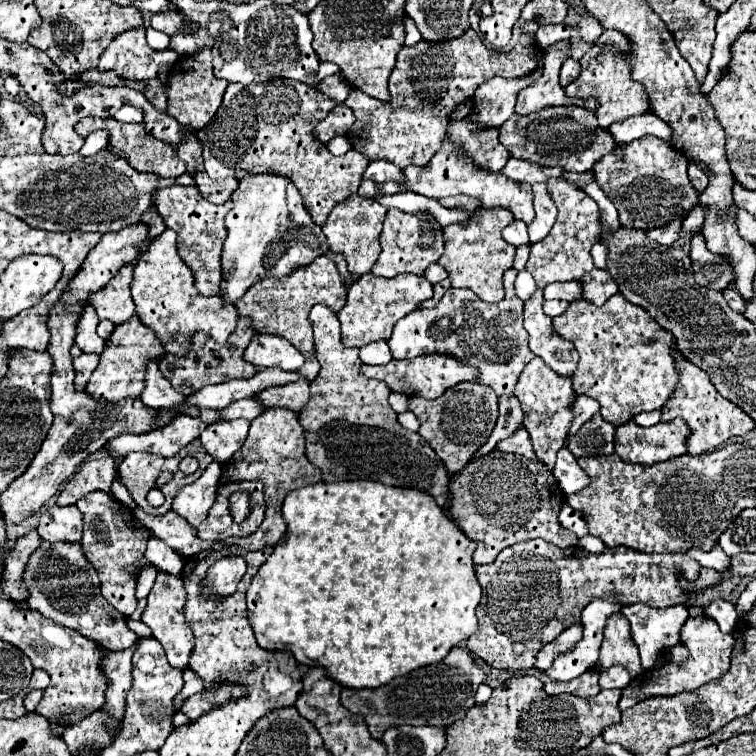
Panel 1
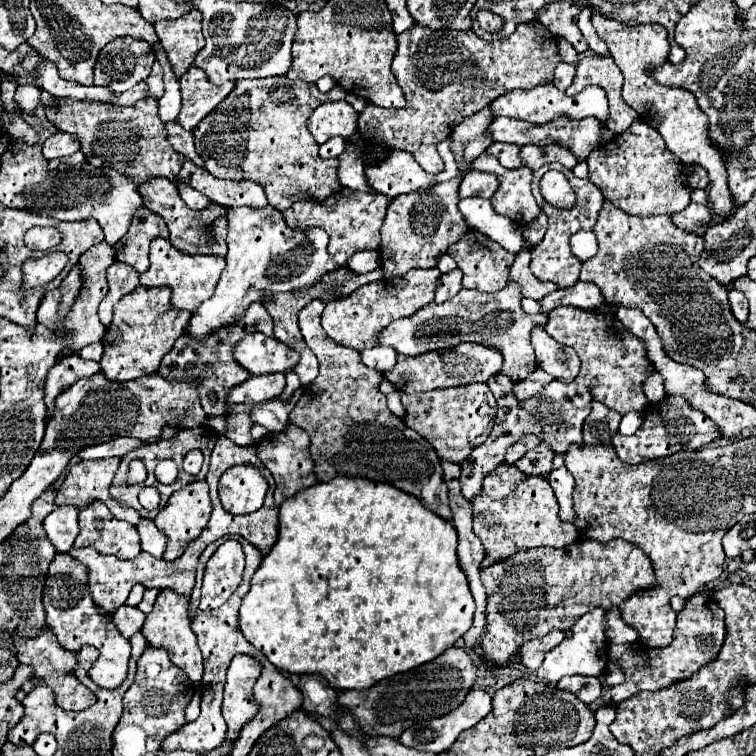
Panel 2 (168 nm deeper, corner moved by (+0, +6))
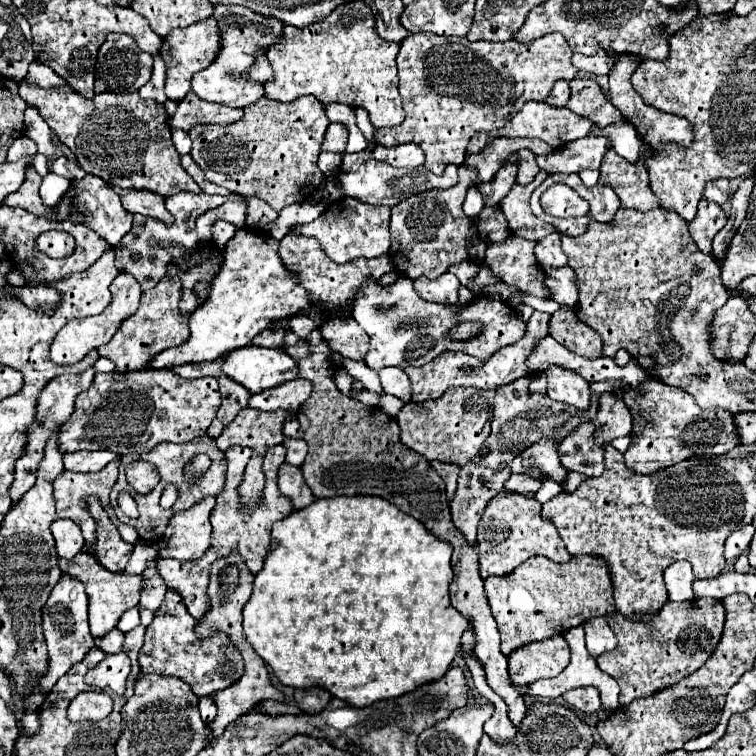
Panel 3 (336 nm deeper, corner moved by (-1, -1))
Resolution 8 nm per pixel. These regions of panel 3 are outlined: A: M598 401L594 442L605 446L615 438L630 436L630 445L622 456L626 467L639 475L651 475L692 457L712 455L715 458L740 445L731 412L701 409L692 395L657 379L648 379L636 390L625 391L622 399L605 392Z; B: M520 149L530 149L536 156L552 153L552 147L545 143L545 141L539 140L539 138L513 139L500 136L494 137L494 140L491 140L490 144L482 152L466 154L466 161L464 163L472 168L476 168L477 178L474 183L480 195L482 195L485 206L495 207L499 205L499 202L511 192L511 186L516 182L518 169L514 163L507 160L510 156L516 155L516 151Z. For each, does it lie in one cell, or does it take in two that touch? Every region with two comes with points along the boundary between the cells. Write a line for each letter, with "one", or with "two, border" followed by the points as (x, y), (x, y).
A: two, border (622, 399), (631, 415), (630, 435)
B: two, border (506, 160), (488, 180), (480, 182), (476, 186)

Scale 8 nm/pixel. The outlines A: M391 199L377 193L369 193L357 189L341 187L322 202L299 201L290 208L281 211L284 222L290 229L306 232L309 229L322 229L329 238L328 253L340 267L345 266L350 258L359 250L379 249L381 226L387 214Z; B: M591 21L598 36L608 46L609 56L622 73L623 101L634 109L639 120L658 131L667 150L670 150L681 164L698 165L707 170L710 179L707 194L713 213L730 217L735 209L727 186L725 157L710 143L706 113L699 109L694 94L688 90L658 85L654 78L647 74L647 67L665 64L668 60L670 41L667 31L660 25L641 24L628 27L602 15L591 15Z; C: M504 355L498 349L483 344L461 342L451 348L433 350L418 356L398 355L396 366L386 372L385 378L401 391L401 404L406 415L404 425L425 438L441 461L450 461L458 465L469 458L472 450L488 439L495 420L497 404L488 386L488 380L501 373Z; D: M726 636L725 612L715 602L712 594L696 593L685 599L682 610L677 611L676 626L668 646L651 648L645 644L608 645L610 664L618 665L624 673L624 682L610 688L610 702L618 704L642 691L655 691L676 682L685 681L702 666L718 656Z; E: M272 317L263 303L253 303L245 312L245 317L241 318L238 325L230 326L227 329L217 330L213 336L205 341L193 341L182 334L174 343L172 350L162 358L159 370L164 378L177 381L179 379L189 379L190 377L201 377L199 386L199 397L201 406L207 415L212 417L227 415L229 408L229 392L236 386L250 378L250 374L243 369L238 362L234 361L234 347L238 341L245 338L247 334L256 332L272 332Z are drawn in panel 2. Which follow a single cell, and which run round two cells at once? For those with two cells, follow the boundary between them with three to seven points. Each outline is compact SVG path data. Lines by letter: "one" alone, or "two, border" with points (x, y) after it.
A: one
B: one
C: two, border (487, 383), (466, 382), (462, 385), (442, 386), (427, 391), (401, 393)
D: one
E: one

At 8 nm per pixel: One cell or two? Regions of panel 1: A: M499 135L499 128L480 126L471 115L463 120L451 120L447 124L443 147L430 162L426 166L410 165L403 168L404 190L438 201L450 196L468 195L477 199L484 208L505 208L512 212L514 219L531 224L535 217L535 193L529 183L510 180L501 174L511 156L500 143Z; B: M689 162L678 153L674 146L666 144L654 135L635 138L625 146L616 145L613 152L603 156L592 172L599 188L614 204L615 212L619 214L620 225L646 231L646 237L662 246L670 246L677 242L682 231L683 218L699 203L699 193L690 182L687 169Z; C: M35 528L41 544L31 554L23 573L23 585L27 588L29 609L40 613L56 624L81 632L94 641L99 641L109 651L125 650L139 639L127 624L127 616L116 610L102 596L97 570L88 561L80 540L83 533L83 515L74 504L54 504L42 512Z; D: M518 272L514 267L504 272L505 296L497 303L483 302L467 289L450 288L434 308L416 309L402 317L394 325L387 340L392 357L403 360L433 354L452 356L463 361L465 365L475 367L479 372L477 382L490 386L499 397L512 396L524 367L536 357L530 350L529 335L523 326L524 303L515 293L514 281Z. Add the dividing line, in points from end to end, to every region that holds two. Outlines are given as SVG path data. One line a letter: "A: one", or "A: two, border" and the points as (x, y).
A: two, border (448, 136), (450, 144), (479, 167), (500, 172)
B: two, border (682, 219), (675, 218), (664, 226), (646, 231)
C: two, border (41, 539), (60, 541), (79, 542)
D: one

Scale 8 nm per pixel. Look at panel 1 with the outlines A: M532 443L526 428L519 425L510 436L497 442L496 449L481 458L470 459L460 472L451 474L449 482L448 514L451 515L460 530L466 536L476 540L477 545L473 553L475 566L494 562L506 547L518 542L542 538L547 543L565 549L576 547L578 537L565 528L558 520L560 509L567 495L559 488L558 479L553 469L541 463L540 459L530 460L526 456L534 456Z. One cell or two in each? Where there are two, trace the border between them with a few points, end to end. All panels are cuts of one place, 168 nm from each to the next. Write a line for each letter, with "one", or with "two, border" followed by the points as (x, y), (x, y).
A: two, border (496, 449), (520, 453), (525, 456)

